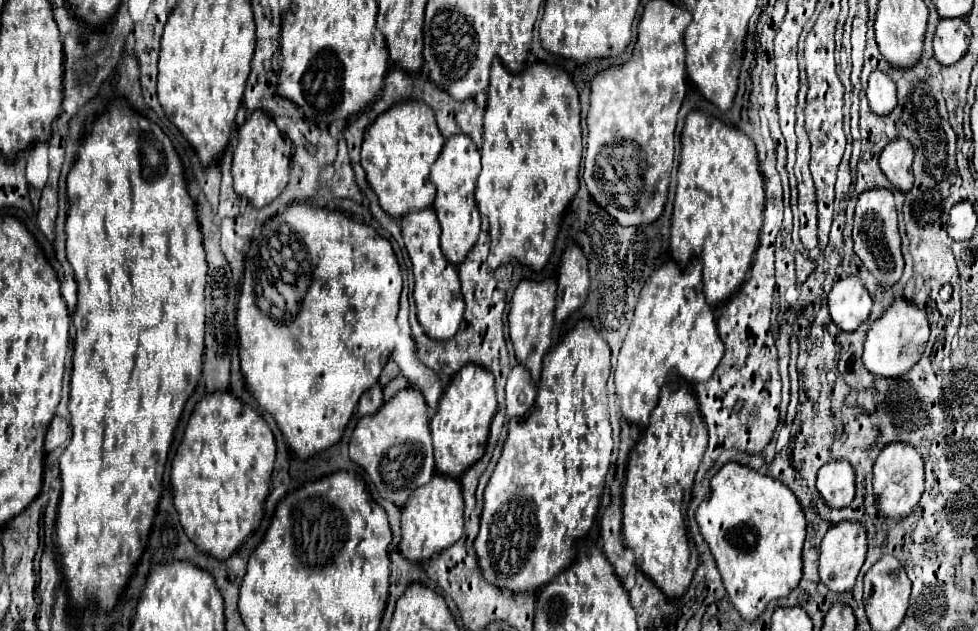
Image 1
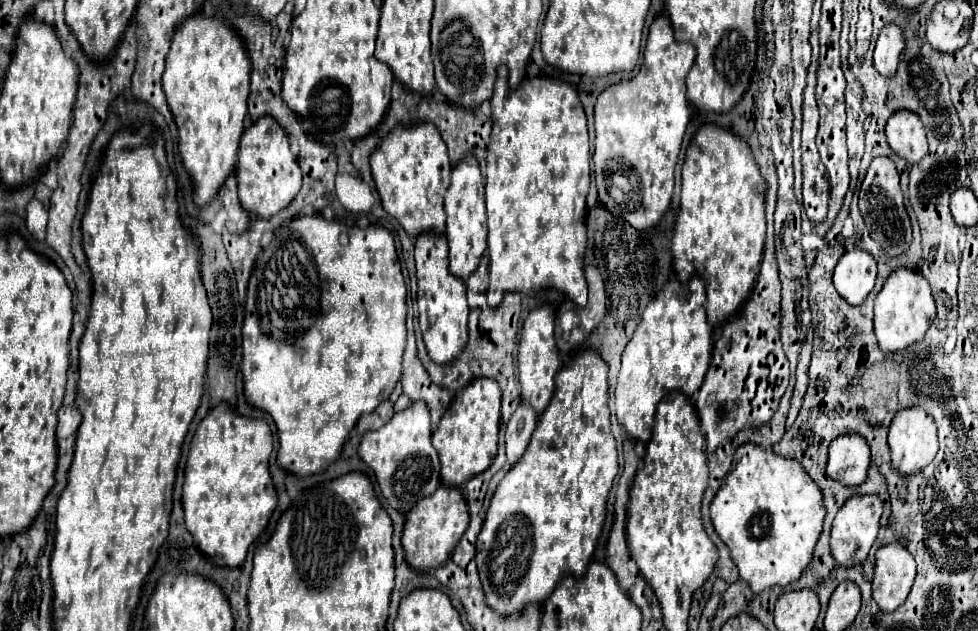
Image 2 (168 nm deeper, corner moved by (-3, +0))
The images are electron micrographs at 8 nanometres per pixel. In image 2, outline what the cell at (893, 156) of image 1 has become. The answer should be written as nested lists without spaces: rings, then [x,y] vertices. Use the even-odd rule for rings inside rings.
[[[908,110],[894,112],[886,124],[886,138],[892,152],[908,164],[916,164],[928,150],[924,126],[916,114]]]

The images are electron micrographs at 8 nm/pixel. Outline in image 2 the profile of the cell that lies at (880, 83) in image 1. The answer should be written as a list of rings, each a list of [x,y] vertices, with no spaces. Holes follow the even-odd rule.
[[[886,26],[878,40],[876,40],[876,50],[874,50],[874,68],[886,76],[892,78],[898,70],[898,60],[900,52],[904,50],[904,38],[902,32],[896,26]]]

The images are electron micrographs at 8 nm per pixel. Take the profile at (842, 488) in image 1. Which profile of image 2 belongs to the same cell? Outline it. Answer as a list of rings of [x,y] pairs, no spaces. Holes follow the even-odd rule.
[[[840,436],[830,442],[828,452],[828,466],[826,474],[828,478],[856,488],[866,480],[866,470],[870,464],[870,450],[868,444],[864,444],[864,438],[860,436]]]

